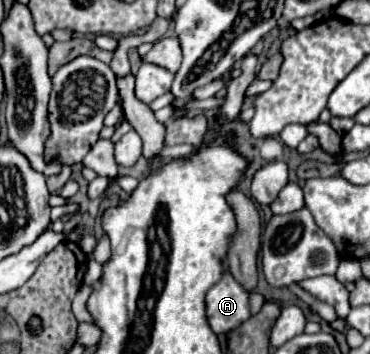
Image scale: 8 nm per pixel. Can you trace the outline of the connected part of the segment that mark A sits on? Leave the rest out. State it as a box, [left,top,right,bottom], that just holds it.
[207,268,249,334]

